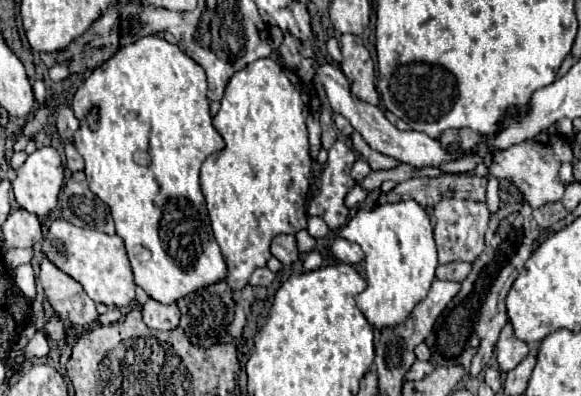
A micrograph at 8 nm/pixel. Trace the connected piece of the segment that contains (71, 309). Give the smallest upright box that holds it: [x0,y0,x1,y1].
[39,258,99,326]

